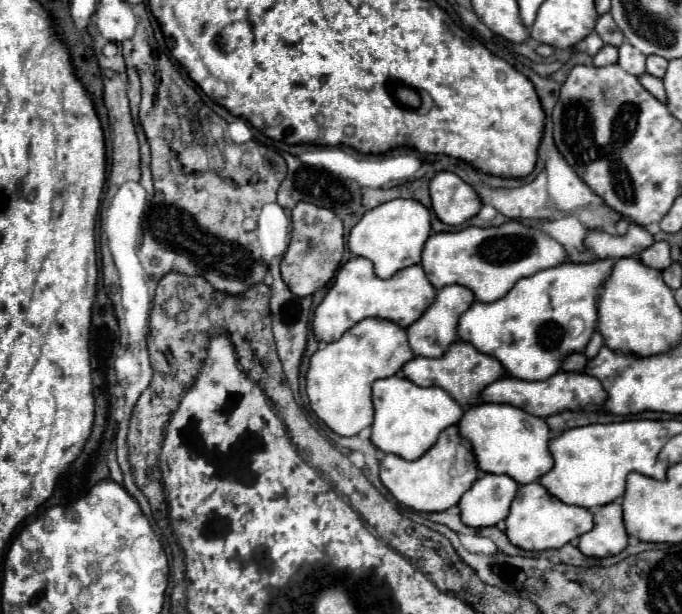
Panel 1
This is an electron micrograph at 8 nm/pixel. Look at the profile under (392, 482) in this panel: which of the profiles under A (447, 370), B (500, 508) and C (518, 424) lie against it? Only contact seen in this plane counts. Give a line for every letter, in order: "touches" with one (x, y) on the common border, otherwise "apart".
A: apart
B: touches (468, 489)
C: touches (475, 460)

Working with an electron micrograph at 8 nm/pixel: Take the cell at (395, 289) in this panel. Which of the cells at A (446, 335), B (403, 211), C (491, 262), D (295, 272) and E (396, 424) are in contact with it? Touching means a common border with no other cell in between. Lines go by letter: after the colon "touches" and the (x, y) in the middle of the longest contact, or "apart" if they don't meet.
A: touches (424, 311)
B: touches (374, 271)
C: touches (426, 277)
D: touches (335, 273)
E: apart

